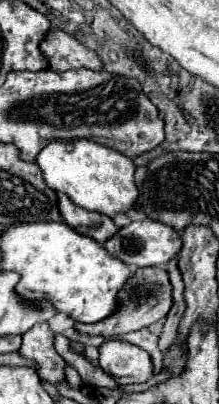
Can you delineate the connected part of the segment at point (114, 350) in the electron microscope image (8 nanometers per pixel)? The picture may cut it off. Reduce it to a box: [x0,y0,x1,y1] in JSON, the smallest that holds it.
[100,341,154,383]

